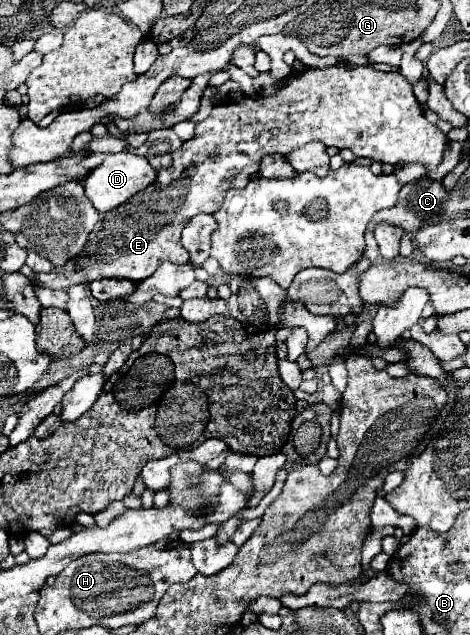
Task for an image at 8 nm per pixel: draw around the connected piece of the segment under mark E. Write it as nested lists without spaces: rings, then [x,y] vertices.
[[[372,67],[308,69],[300,75],[286,77],[282,87],[270,97],[244,95],[242,105],[234,101],[216,105],[208,119],[196,123],[196,135],[174,151],[172,165],[168,169],[158,170],[158,177],[152,185],[128,199],[124,205],[108,211],[106,217],[94,225],[80,257],[70,259],[70,263],[54,269],[52,273],[38,273],[34,283],[54,291],[68,291],[72,285],[88,285],[106,277],[142,281],[150,277],[164,261],[188,263],[188,251],[180,243],[180,231],[184,225],[198,213],[216,213],[228,187],[246,187],[248,179],[258,173],[260,159],[266,153],[288,155],[310,141],[322,141],[326,147],[346,147],[358,157],[368,157],[380,163],[422,163],[428,173],[436,171],[448,147],[448,137],[434,123],[426,121],[424,109],[414,97],[410,83],[400,73],[386,73]]]

